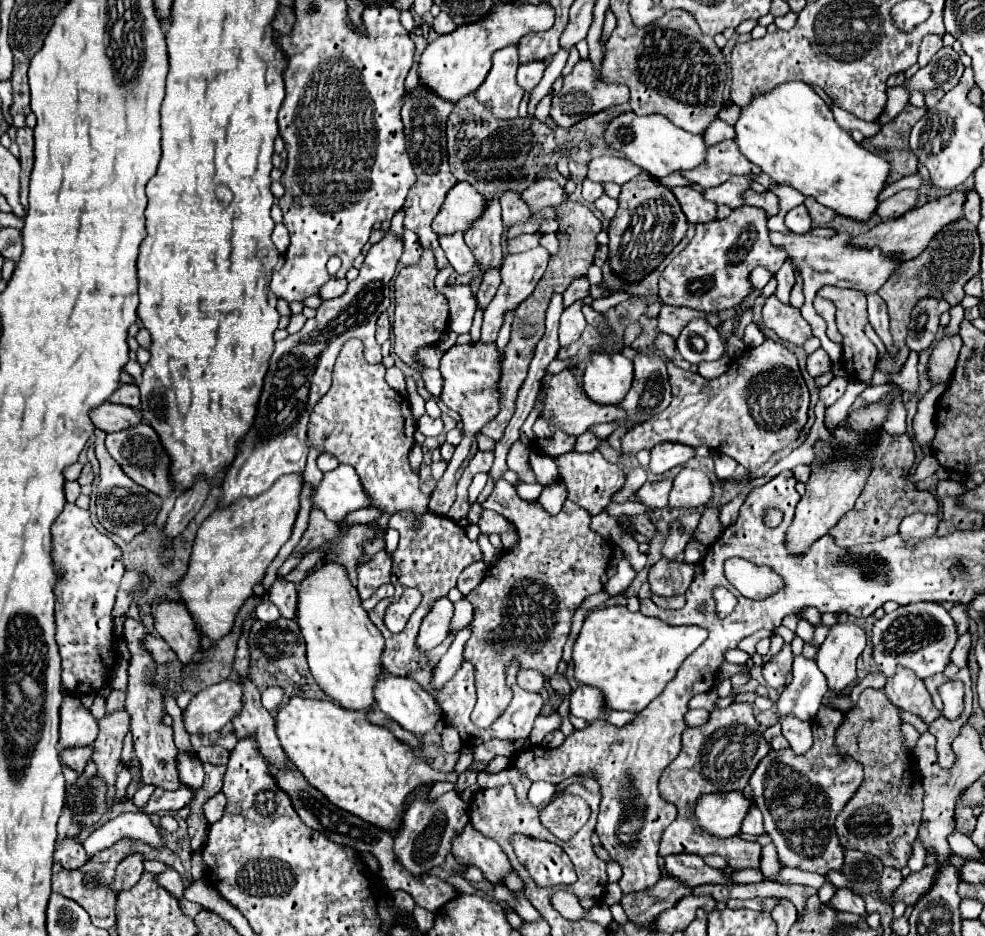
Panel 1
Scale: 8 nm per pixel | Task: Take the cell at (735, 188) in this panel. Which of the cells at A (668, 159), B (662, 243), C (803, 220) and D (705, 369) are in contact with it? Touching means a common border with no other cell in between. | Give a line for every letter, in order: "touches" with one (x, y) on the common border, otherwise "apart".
A: apart
B: apart
C: apart
D: apart

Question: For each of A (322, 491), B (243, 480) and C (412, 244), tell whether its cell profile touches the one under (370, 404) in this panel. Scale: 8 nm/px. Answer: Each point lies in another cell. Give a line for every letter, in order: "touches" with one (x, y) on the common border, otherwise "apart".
A: touches (360, 480)
B: touches (330, 385)
C: apart

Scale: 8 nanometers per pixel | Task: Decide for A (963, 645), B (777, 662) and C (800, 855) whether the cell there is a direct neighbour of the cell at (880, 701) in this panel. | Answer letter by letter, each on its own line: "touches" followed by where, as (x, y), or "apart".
A: apart
B: apart
C: touches (858, 786)

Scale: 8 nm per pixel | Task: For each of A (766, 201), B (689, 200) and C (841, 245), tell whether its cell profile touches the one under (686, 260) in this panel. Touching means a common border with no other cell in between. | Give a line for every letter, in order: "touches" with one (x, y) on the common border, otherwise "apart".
A: touches (759, 208)
B: touches (705, 222)
C: touches (776, 246)

